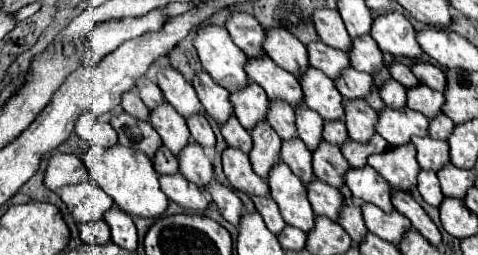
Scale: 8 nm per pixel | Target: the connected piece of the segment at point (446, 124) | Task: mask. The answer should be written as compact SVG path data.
M439 114L437 118L433 118L431 122L429 122L429 136L431 138L437 138L437 140L447 140L449 138L449 134L453 132L453 128L455 128L455 124L445 116L445 114Z

